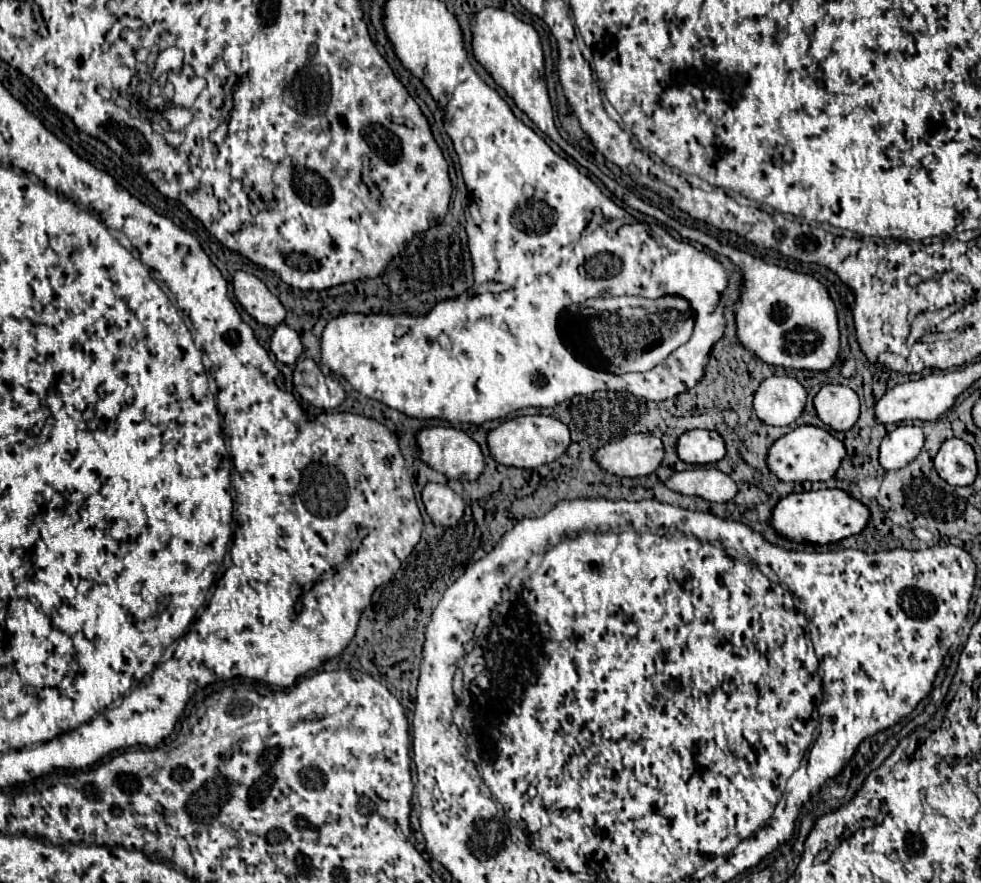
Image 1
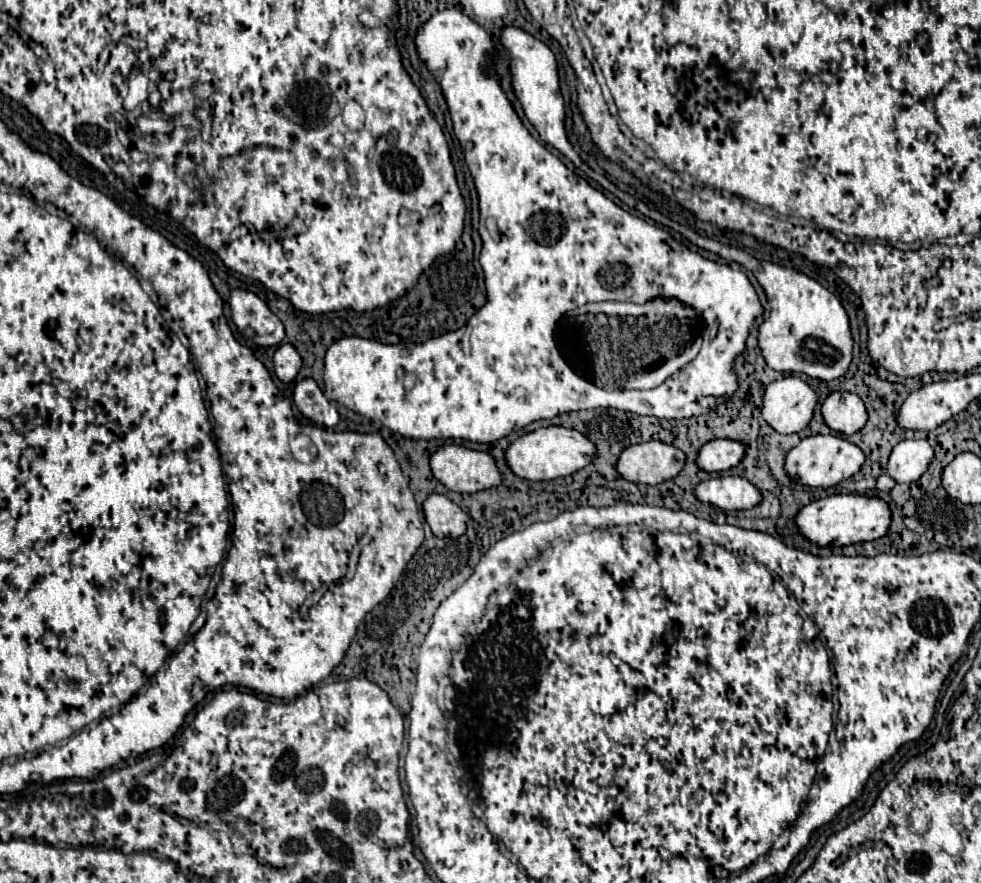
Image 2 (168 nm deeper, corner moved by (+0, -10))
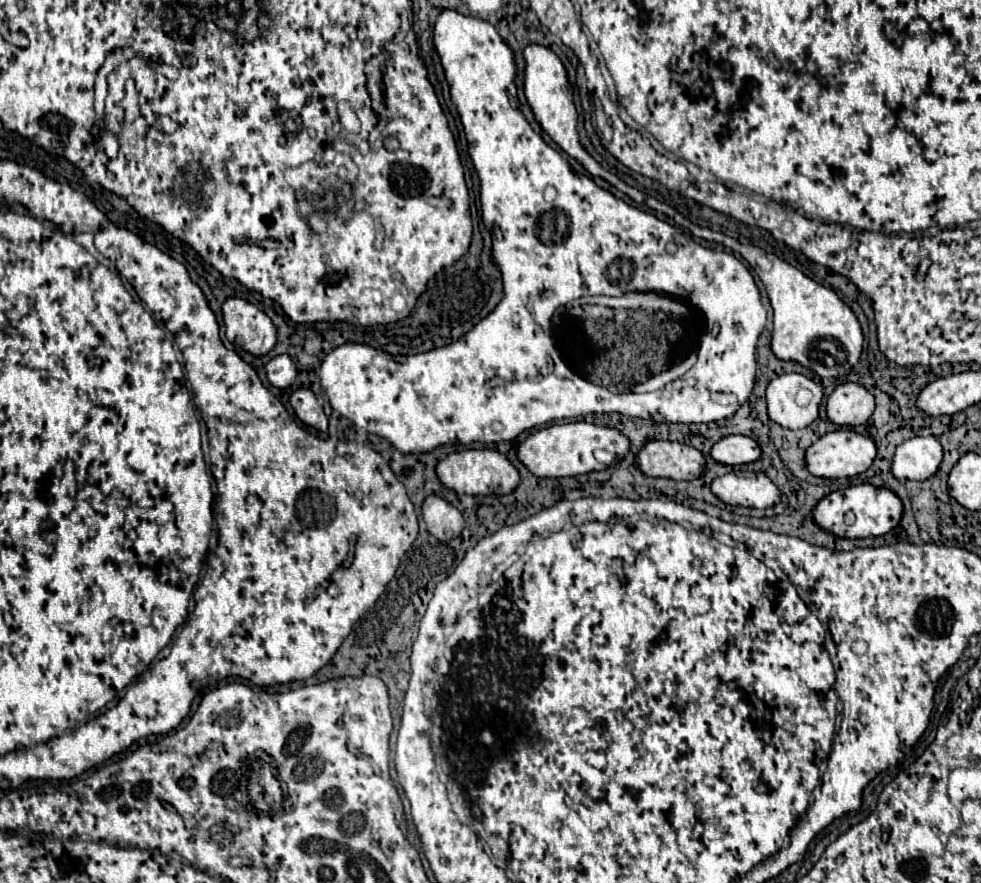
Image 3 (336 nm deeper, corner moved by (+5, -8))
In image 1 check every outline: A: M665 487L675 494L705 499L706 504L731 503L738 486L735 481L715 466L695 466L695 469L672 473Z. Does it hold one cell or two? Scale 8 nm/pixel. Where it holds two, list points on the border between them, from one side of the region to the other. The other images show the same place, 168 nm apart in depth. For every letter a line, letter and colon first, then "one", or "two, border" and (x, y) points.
A: one

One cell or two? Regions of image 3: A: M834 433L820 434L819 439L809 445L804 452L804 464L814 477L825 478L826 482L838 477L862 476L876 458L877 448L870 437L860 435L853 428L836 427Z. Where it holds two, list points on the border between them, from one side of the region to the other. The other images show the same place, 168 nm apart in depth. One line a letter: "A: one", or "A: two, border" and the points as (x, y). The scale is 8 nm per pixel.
A: one

